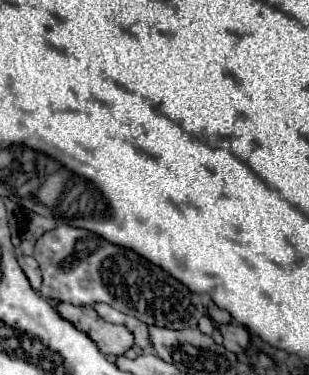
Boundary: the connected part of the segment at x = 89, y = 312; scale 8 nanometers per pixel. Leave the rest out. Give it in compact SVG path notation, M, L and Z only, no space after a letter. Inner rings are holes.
M58 303L56 311L60 313L62 319L70 321L78 331L86 333L100 349L100 353L108 355L124 355L126 349L134 345L134 337L130 331L122 325L114 325L104 321L94 307L74 307L70 303Z

